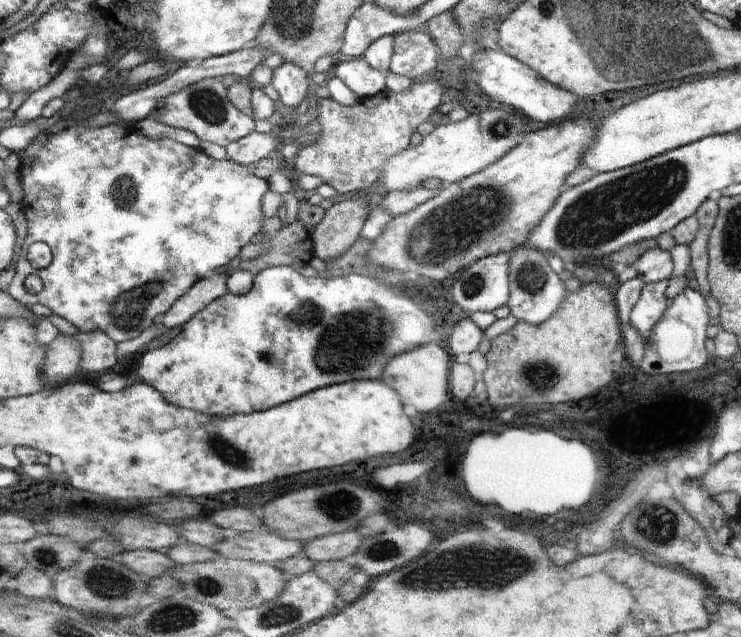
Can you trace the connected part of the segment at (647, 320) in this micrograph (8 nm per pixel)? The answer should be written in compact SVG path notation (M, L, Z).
M666 279L643 285L640 298L630 311L628 322L639 330L645 342L670 306L670 300L664 296L668 282Z

